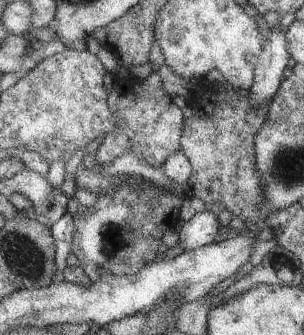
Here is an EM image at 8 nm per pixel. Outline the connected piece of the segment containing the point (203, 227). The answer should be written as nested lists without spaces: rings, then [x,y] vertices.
[[[203,211],[185,221],[180,228],[178,245],[185,251],[192,251],[213,242],[219,232],[219,220],[214,212]]]

